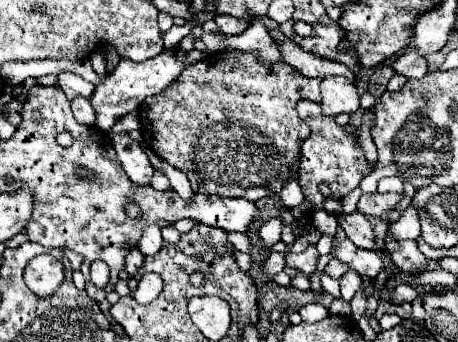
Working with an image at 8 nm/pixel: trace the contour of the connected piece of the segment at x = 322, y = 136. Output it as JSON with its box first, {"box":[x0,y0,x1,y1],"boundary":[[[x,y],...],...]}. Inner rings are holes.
{"box":[297,100,373,210],"boundary":[[[301,100],[297,104],[297,112],[299,112],[301,120],[311,128],[311,136],[303,142],[303,150],[301,150],[299,186],[305,192],[305,200],[313,204],[313,210],[317,210],[317,208],[323,208],[323,200],[325,200],[325,196],[319,190],[321,184],[327,184],[335,198],[343,198],[353,188],[357,188],[359,182],[367,176],[367,172],[373,168],[367,164],[365,152],[357,144],[355,136],[349,132],[349,126],[341,128],[341,126],[337,126],[335,118],[323,116],[319,112],[317,102]]]}

